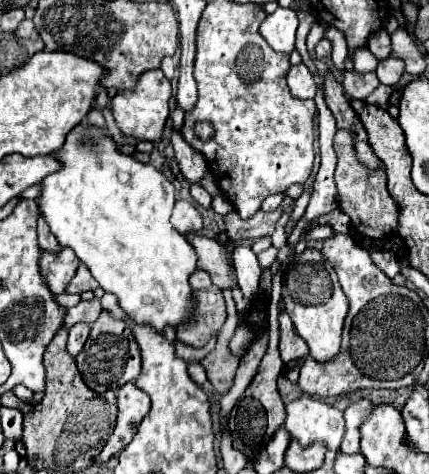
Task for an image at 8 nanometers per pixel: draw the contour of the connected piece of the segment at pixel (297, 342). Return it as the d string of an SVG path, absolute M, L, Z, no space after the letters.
M282 310L279 314L278 321L280 324L279 351L284 362L282 374L285 374L287 363L309 355L309 348L294 330L294 325L285 310Z

